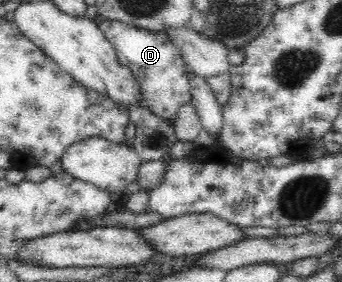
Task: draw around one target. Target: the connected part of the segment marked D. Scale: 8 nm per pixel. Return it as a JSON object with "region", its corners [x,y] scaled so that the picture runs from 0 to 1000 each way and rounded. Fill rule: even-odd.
{"region":[[[307,67],[292,78],[289,96],[304,131],[333,160],[345,216],[392,259],[415,316],[415,344],[421,344],[421,372],[409,379],[500,433],[526,376],[558,362],[553,291],[567,259],[532,206],[518,167],[506,160],[497,131],[482,110],[439,110],[345,71]]]}

